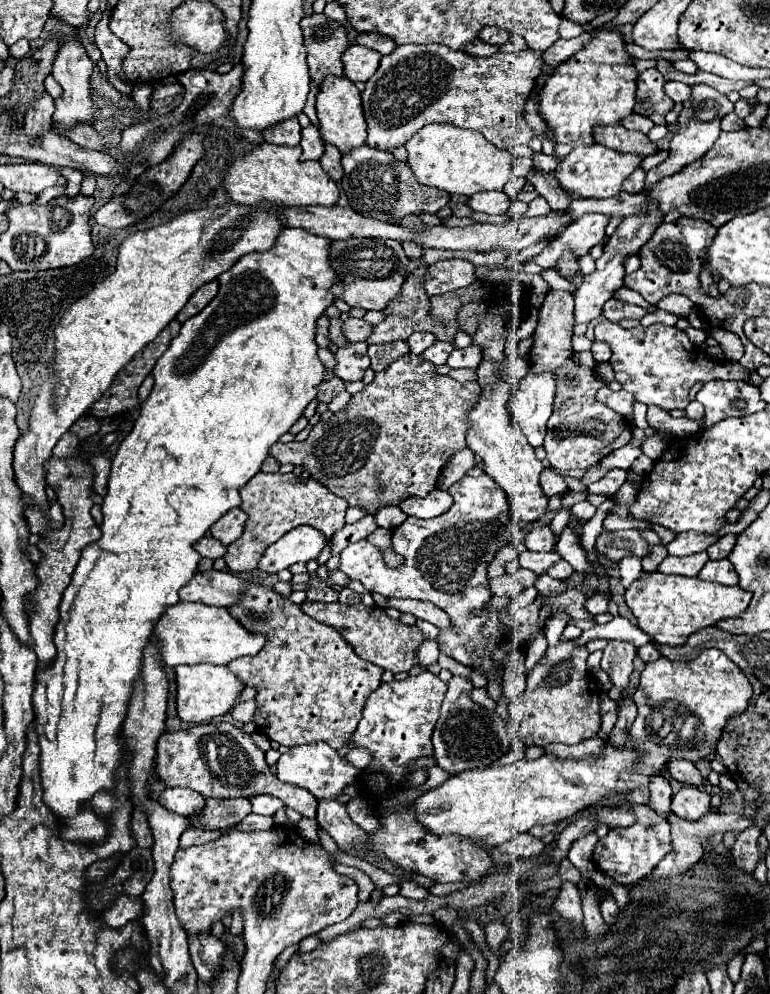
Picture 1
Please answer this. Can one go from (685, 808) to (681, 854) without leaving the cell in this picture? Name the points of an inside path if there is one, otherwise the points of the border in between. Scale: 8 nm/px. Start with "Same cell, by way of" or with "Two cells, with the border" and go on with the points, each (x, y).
Two cells, with the border (671, 811), (674, 814), (677, 814), (680, 818), (689, 821), (699, 820), (702, 816), (704, 816), (704, 814), (707, 814), (709, 811)

